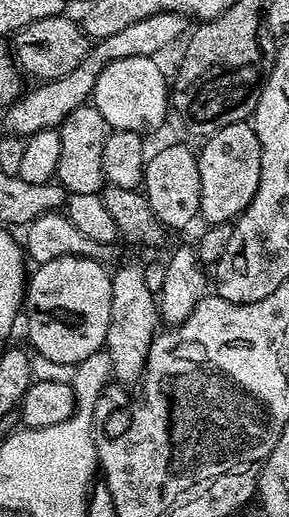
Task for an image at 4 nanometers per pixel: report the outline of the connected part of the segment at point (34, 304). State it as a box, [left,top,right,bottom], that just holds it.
[23,256,111,367]

